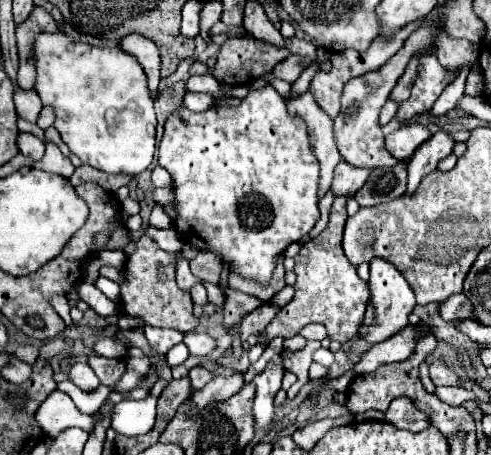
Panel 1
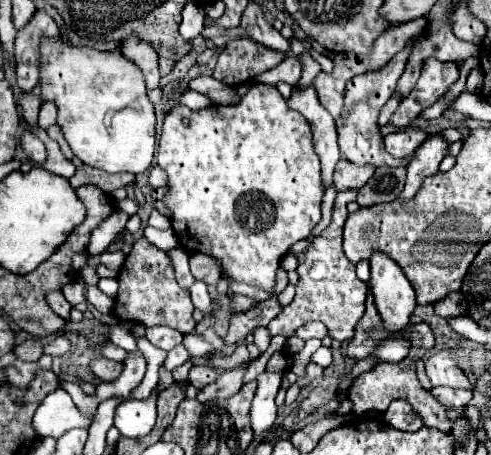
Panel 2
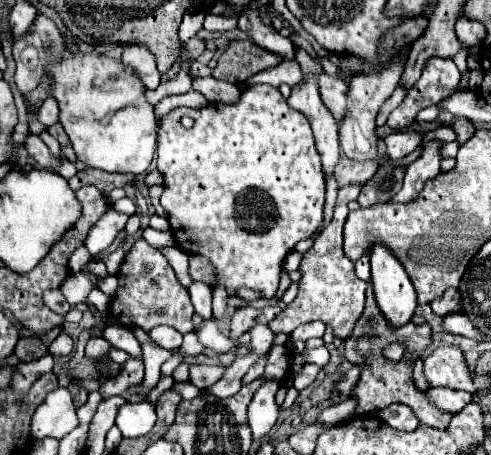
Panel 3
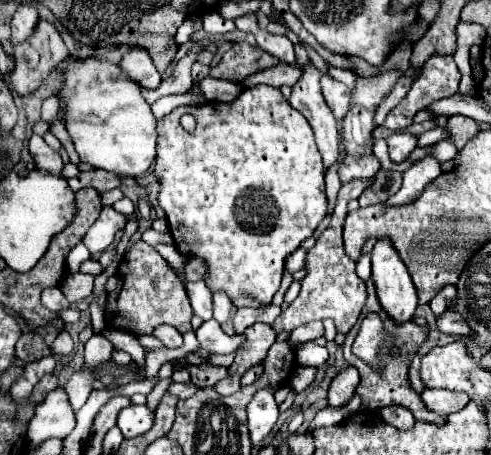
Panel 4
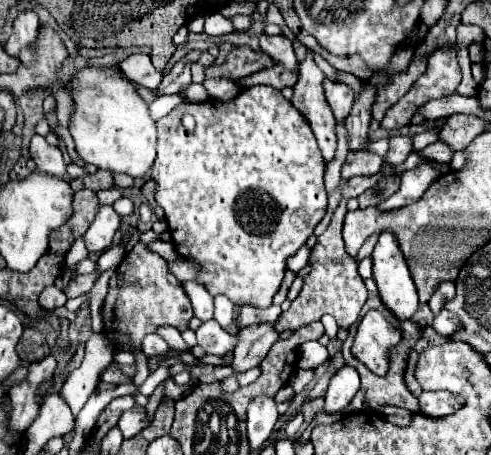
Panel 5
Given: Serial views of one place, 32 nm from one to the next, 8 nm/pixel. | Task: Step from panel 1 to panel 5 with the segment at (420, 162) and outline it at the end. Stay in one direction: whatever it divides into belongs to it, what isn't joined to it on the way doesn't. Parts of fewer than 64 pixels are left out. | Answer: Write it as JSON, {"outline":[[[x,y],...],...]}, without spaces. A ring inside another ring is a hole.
{"outline":[[[424,160],[420,166],[404,172],[402,182],[400,182],[400,190],[394,196],[390,196],[388,200],[384,200],[378,208],[388,212],[388,210],[402,208],[402,206],[410,206],[412,202],[416,202],[430,188],[432,180],[436,180],[438,176],[440,174]]]}

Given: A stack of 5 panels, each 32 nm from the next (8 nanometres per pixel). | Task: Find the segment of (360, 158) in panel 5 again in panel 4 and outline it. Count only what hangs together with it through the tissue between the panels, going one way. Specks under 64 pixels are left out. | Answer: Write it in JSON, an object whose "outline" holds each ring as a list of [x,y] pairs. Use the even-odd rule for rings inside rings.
{"outline":[[[374,154],[364,156],[346,156],[338,168],[340,182],[348,182],[354,178],[372,178],[380,170],[380,160]]]}

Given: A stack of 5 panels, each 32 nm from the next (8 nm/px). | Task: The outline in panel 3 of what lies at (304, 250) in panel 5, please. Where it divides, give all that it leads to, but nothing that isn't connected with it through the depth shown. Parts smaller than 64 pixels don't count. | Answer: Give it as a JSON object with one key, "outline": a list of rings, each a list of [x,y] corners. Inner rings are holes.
{"outline":[[[290,252],[288,256],[286,256],[286,260],[284,260],[284,270],[286,272],[294,272],[294,270],[298,270],[300,268],[300,264],[302,264],[302,252]]]}

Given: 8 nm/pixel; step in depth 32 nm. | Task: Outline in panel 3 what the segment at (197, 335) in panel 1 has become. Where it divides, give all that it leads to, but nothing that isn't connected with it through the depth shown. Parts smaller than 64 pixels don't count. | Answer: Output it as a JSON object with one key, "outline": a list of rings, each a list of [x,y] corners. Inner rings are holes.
{"outline":[[[190,332],[190,334],[184,334],[184,344],[178,350],[184,356],[196,356],[204,350],[204,346],[198,342],[198,336],[194,332]]]}

